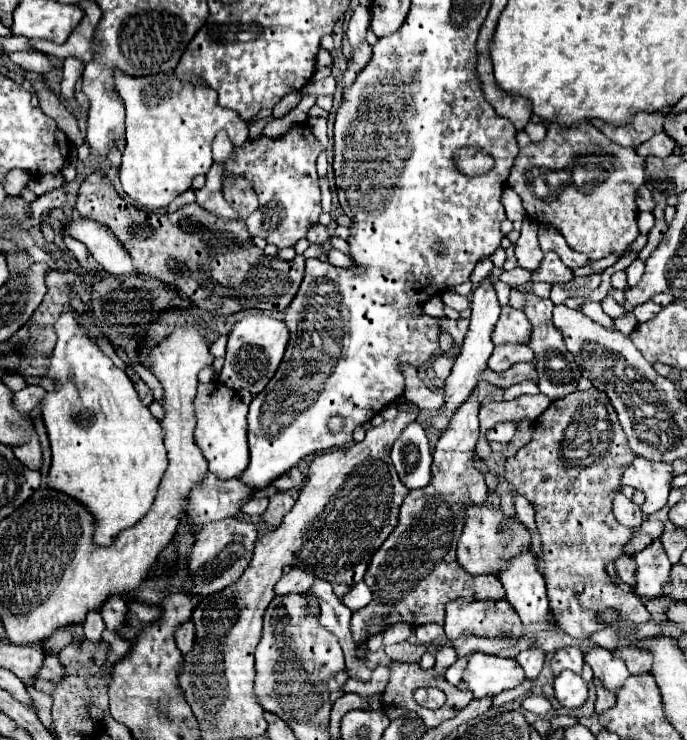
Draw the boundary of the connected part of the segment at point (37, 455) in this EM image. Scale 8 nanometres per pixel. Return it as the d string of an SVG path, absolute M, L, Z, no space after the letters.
M32 434L30 442L26 442L24 446L14 448L14 456L30 470L40 470L42 468L42 450L38 444L38 436Z

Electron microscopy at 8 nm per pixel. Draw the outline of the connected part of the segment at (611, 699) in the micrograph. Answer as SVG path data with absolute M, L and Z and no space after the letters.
M594 678L594 686L596 686L596 694L598 694L598 700L596 700L596 714L602 714L604 710L612 708L614 702L616 702L616 694L614 692L606 692L606 688L602 688L602 682L598 678Z

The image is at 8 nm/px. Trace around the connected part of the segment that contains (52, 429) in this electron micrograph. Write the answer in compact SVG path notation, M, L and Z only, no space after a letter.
M74 312L62 314L54 330L58 334L58 342L52 354L48 378L56 382L56 392L48 392L42 400L42 418L52 446L52 466L46 484L86 504L96 522L94 544L110 546L122 530L132 528L154 504L160 480L168 468L164 432L160 422L152 418L150 410L140 402L126 372L116 368L114 362L82 332L76 324Z

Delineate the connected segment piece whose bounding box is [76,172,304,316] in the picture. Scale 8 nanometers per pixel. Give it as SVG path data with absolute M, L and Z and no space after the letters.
M94 172L82 182L76 198L76 210L80 212L80 216L108 226L128 250L138 272L158 276L164 284L170 284L172 288L184 292L194 302L194 306L208 312L210 316L226 316L248 308L282 312L296 296L304 276L304 256L296 256L290 262L278 256L266 256L262 248L254 246L250 234L246 232L244 220L222 220L200 208L196 202L186 204L172 214L148 214L122 200L114 190L110 178L102 172Z

